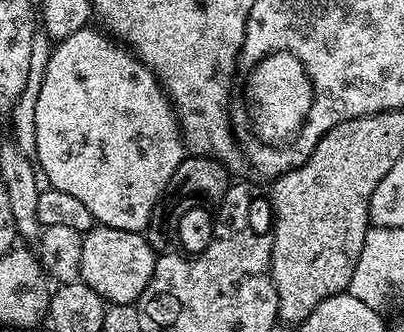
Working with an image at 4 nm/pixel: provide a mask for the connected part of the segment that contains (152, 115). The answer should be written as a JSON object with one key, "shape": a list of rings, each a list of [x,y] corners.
{"shape":[[[86,28],[79,32],[71,32],[71,36],[60,39],[50,49],[49,59],[45,65],[43,88],[39,88],[39,100],[35,100],[35,155],[36,165],[50,187],[59,192],[67,192],[67,196],[75,196],[91,212],[94,223],[119,228],[127,232],[144,232],[149,228],[151,216],[158,209],[157,201],[169,188],[171,176],[175,176],[175,168],[179,168],[181,161],[187,157],[185,140],[181,136],[181,125],[177,122],[177,113],[173,111],[173,104],[169,95],[161,87],[157,77],[150,72],[140,60],[133,55],[122,43],[114,40],[108,33],[100,29]]]}

